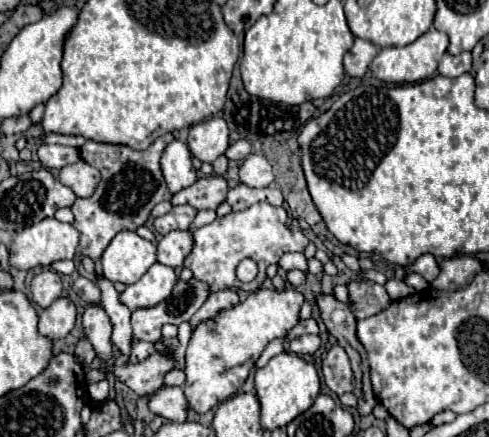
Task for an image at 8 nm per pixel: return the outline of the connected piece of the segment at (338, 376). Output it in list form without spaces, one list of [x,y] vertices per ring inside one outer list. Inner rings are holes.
[[[334,344],[334,346],[328,350],[326,358],[322,360],[321,371],[322,374],[324,374],[326,386],[328,386],[334,394],[342,396],[342,394],[354,390],[354,384],[352,384],[354,376],[352,376],[350,360],[348,360],[348,354],[344,352],[342,346]]]

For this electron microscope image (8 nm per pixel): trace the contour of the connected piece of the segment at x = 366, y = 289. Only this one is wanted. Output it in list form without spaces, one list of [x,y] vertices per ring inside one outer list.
[[[352,280],[348,284],[348,292],[352,298],[352,314],[362,320],[368,316],[374,316],[376,312],[382,312],[392,302],[384,286],[372,284],[366,280]]]

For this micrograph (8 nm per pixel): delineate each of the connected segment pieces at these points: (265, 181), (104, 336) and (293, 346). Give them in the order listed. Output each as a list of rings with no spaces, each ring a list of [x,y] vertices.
[[[250,154],[240,166],[240,182],[252,188],[266,188],[274,180],[270,162],[262,154]]]
[[[88,304],[82,314],[82,324],[84,324],[84,336],[88,336],[88,340],[92,342],[96,354],[102,360],[112,358],[112,342],[110,342],[112,324],[104,308],[100,304]]]
[[[304,334],[300,338],[294,338],[290,344],[288,344],[288,350],[294,352],[294,354],[314,354],[320,346],[320,338],[314,336],[314,334]]]

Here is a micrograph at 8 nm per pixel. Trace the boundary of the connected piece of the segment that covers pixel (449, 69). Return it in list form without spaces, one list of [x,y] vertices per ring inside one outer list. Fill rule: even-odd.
[[[446,52],[438,64],[438,72],[448,78],[456,78],[460,74],[466,74],[466,72],[470,72],[470,68],[472,68],[472,54],[470,52],[462,52],[458,56],[452,56]]]

